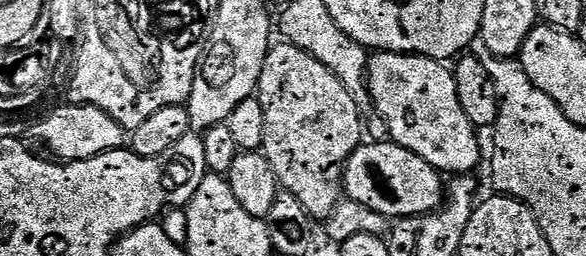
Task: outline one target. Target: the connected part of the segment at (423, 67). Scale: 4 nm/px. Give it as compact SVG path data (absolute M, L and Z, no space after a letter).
M378 52L368 62L368 91L380 117L390 129L389 137L400 145L428 160L440 172L450 176L466 176L478 166L482 158L482 146L478 143L479 131L468 120L460 104L453 69L445 61L426 58L422 54L395 54Z

